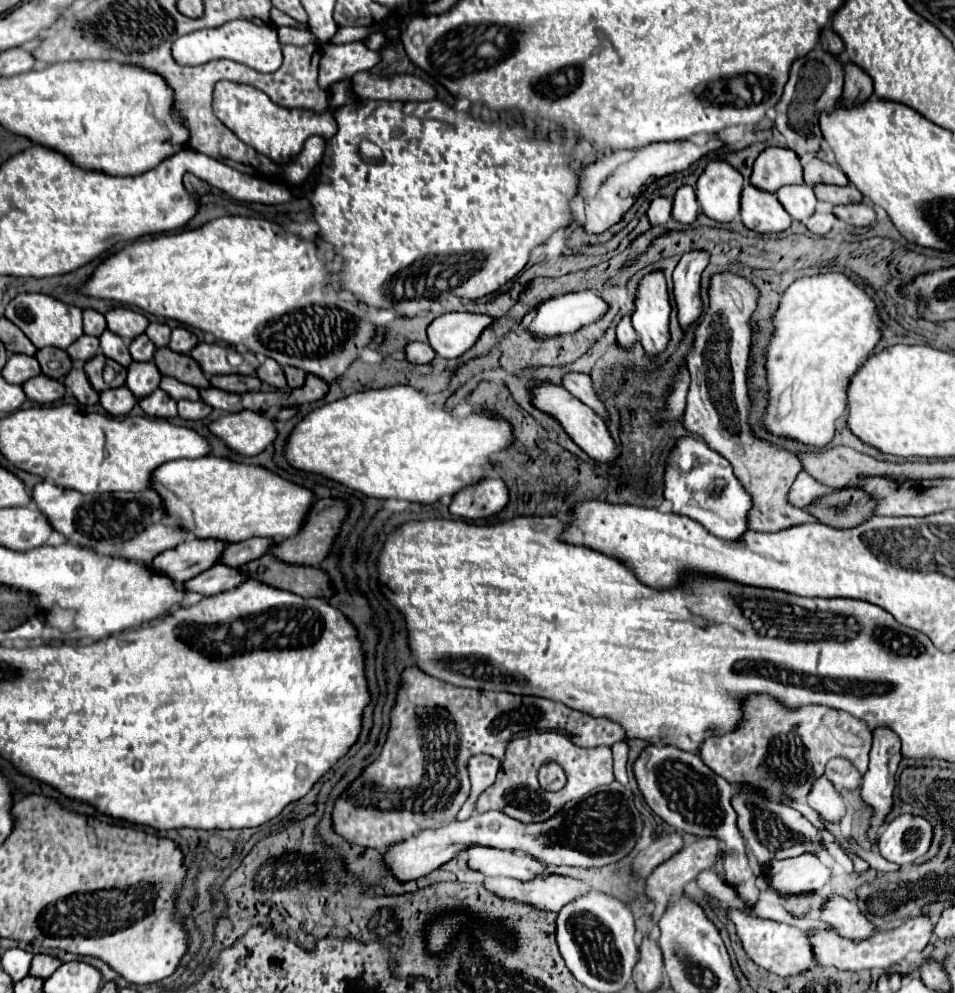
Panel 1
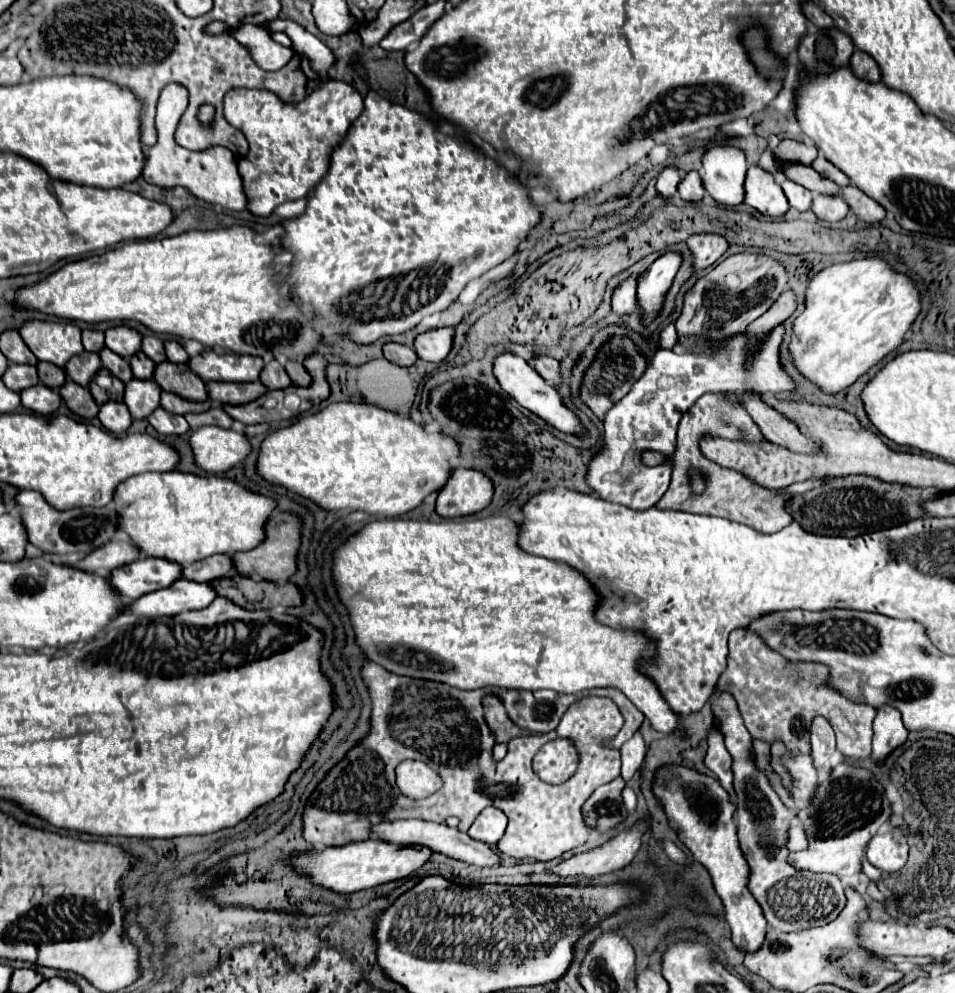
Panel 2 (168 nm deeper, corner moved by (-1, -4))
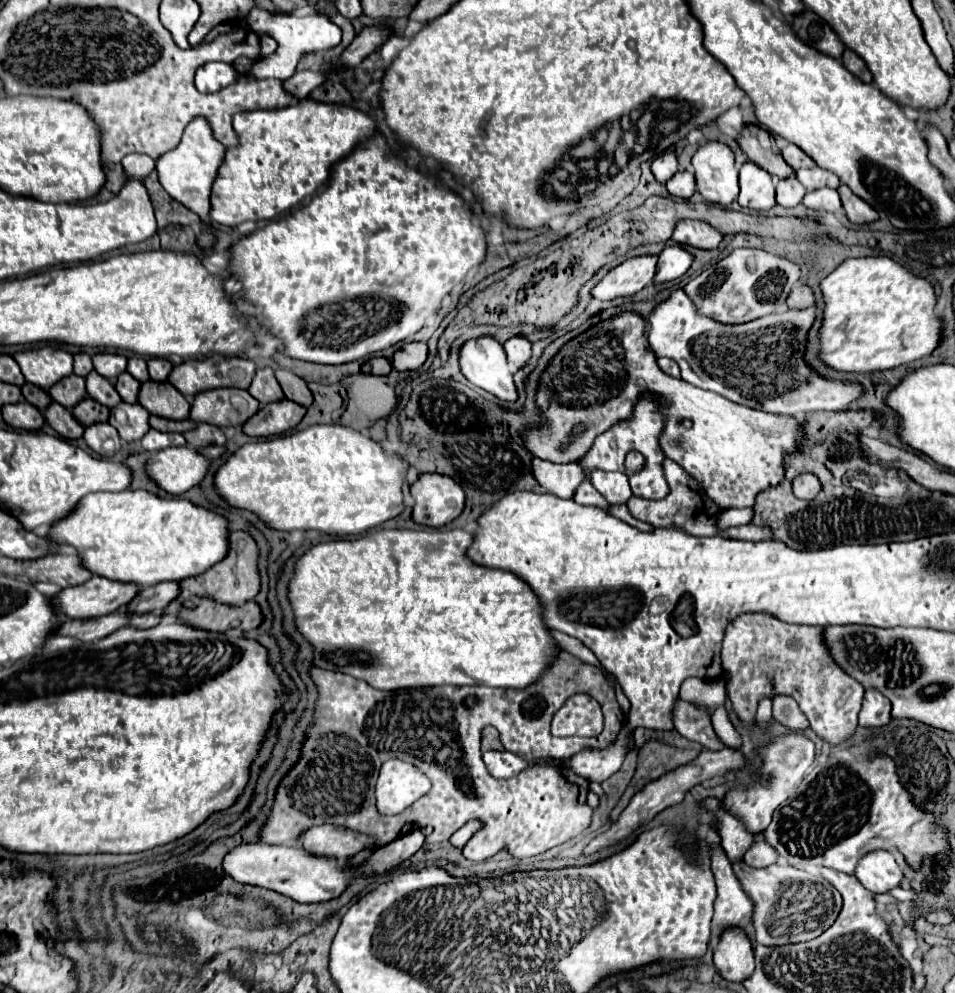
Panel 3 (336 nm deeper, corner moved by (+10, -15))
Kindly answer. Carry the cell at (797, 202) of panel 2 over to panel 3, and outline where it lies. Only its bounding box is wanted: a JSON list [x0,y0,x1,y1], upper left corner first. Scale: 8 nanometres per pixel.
[777,174,805,206]

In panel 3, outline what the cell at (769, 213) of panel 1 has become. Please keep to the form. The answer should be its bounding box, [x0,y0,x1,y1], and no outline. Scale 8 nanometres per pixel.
[739,162,775,210]

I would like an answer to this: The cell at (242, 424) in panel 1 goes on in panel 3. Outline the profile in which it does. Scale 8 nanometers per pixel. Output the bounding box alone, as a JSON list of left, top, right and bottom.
[145,448,209,496]

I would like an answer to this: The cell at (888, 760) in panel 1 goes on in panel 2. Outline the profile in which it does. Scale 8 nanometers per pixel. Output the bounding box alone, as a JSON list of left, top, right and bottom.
[872,709,908,765]

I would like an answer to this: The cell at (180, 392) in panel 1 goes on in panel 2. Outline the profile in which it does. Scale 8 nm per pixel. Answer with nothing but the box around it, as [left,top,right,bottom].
[160,391,212,415]

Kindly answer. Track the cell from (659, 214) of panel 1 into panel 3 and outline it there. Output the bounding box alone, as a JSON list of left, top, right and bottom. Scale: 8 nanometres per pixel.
[651,152,679,184]

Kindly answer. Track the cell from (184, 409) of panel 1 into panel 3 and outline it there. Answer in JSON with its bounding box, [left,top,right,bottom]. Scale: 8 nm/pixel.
[183,424,225,448]

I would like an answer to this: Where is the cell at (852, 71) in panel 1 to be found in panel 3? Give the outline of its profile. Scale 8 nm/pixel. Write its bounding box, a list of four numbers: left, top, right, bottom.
[841,48,873,82]

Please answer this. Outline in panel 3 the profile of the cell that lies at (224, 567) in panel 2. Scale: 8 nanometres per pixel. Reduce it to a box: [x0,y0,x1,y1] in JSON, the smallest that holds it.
[123,582,179,614]

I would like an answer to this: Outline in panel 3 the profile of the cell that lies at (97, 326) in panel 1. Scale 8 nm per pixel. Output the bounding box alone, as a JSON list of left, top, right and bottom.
[75,354,93,378]

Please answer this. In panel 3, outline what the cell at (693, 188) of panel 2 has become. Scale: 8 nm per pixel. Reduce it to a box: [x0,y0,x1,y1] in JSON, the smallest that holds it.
[667,172,695,198]

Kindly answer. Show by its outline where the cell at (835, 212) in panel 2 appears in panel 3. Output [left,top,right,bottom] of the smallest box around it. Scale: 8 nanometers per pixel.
[803,188,841,212]

